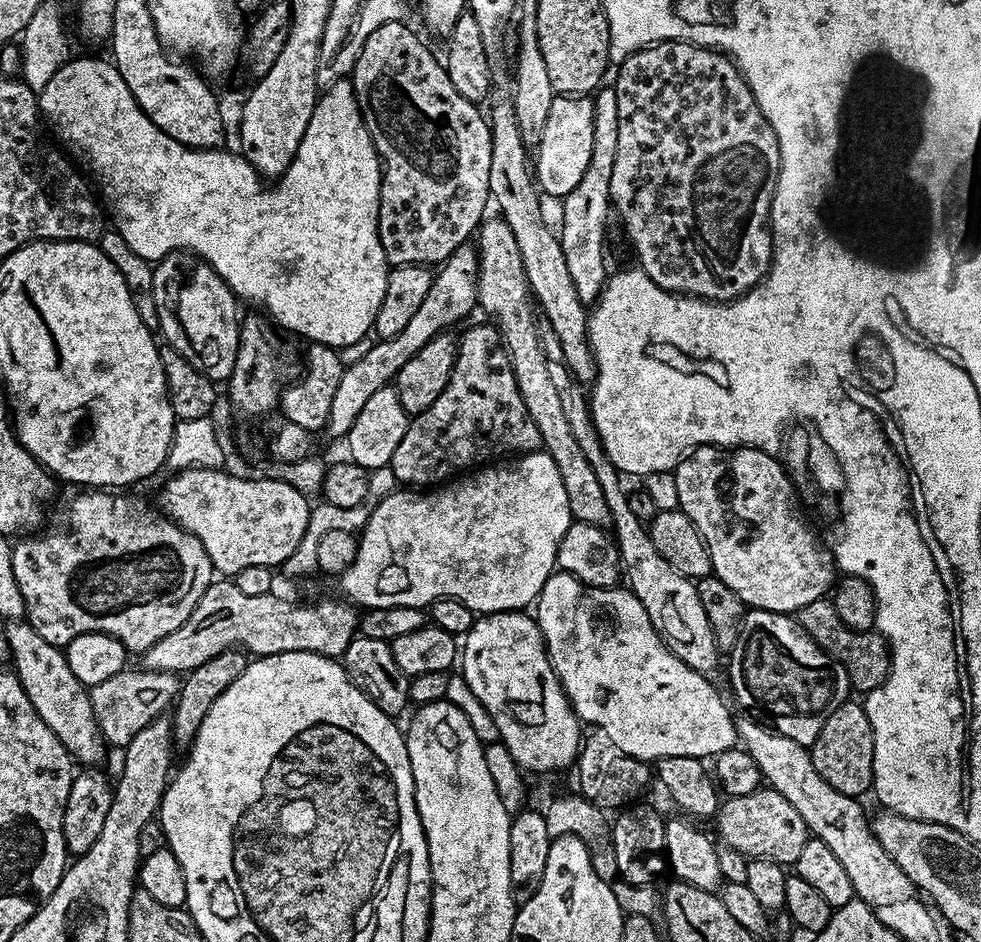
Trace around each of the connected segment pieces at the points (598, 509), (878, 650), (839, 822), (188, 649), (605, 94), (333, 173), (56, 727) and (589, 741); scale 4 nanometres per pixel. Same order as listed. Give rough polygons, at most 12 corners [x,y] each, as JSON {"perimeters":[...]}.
{"perimeters":[[[478,229],[479,307],[500,330],[522,402],[573,521],[612,519],[566,422],[518,242]],[[831,599],[802,606],[816,645],[860,694],[888,676],[892,653],[875,630],[845,626]],[[747,714],[739,743],[763,783],[842,862],[876,909],[914,896],[869,813],[805,745]],[[213,579],[190,618],[142,653],[187,674],[234,647],[340,658],[358,612]],[[615,87],[595,93],[594,150],[558,227],[586,306],[610,275],[604,231],[618,154]],[[115,64],[38,94],[115,231],[192,252],[285,333],[345,350],[390,265],[351,79],[267,188],[188,148]],[[27,619],[3,627],[11,667],[73,761],[103,765],[89,689]],[[606,730],[583,733],[579,794],[603,810],[639,801],[653,769]]]}

